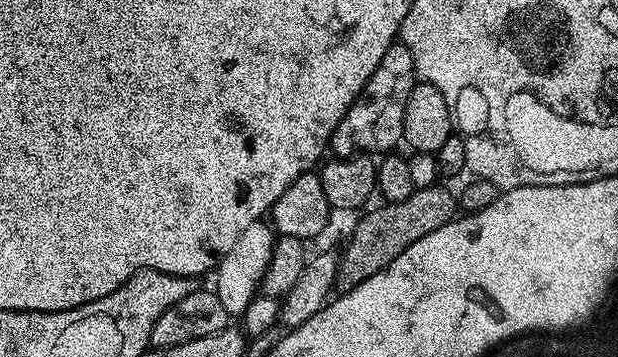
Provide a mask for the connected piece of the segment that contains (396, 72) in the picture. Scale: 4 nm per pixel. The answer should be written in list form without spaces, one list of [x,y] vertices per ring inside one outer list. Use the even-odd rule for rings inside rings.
[[[395,41],[387,49],[387,53],[383,53],[383,61],[379,61],[379,65],[375,69],[375,73],[371,73],[371,77],[367,81],[367,85],[363,85],[363,89],[359,93],[359,97],[347,109],[347,113],[339,121],[339,125],[335,129],[335,133],[329,138],[329,147],[332,154],[337,157],[347,155],[360,155],[362,153],[389,153],[394,150],[393,147],[398,142],[402,142],[405,130],[403,129],[403,117],[407,109],[407,97],[411,97],[411,89],[415,82],[415,61],[411,57],[411,49],[407,49],[404,43]]]

